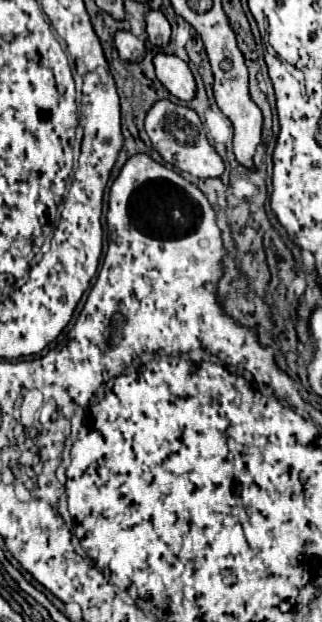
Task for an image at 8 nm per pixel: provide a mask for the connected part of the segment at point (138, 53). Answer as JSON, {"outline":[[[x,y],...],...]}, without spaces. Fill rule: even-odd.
{"outline":[[[117,32],[115,34],[115,46],[119,50],[119,56],[127,62],[141,62],[147,54],[145,50],[145,42],[141,42],[137,36],[133,36],[131,32]]]}

